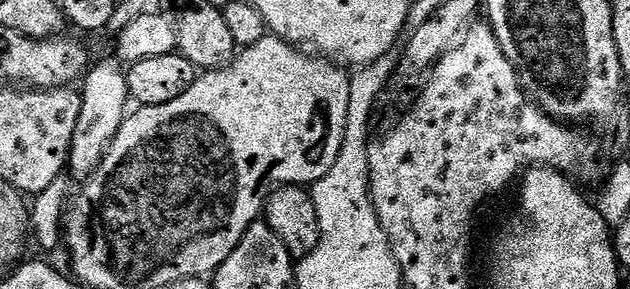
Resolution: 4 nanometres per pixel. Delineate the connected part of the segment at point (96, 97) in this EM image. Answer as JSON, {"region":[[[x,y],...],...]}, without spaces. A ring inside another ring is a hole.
{"region":[[[118,59],[103,60],[99,65],[92,67],[82,81],[81,118],[77,120],[77,130],[73,134],[71,155],[69,157],[69,172],[76,176],[79,182],[95,173],[95,169],[103,161],[111,143],[117,138],[124,120],[129,115],[129,101],[131,91],[127,85],[127,72]]]}

